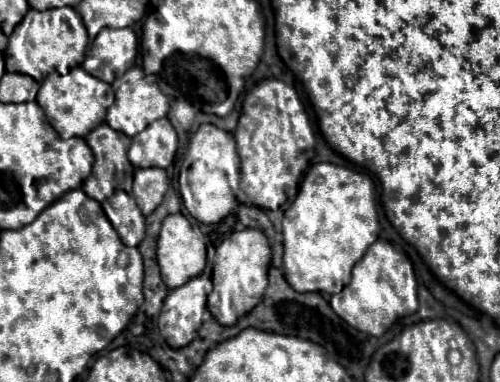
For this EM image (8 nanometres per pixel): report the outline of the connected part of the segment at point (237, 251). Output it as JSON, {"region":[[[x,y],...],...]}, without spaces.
{"region":[[[243,229],[231,233],[217,247],[213,263],[213,291],[207,299],[207,309],[221,325],[235,325],[239,317],[249,313],[267,289],[267,271],[271,263],[271,247],[261,229]]]}

